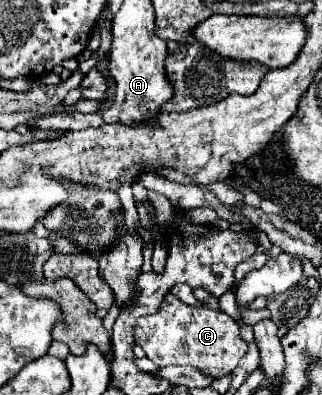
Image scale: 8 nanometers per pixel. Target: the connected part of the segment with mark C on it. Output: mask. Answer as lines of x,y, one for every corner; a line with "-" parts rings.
168,293
156,315
136,319
134,341
146,351
146,357
156,365
192,365
212,379
220,379
232,369
246,353
246,341
238,335
238,323
224,311
208,307
192,307

